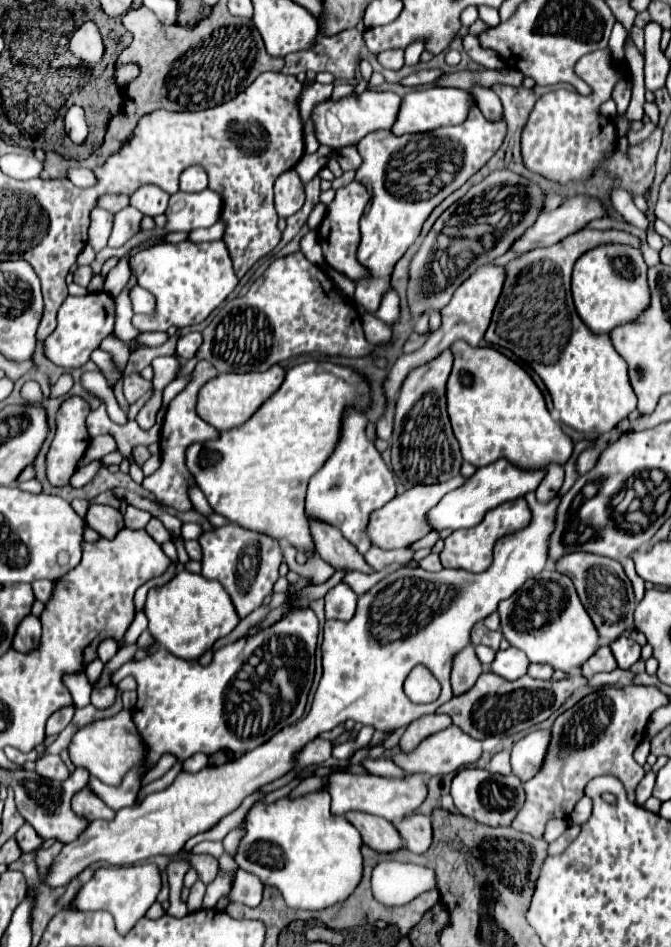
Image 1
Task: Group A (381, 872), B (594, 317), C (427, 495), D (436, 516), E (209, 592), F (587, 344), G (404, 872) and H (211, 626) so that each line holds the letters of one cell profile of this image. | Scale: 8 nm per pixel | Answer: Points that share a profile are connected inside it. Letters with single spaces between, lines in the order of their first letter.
A G
B
C
D
E H
F

